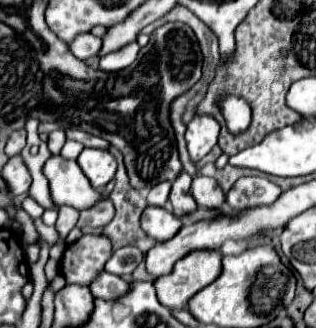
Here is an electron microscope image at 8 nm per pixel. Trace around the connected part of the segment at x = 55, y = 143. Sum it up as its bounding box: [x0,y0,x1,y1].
[49,130,65,155]

